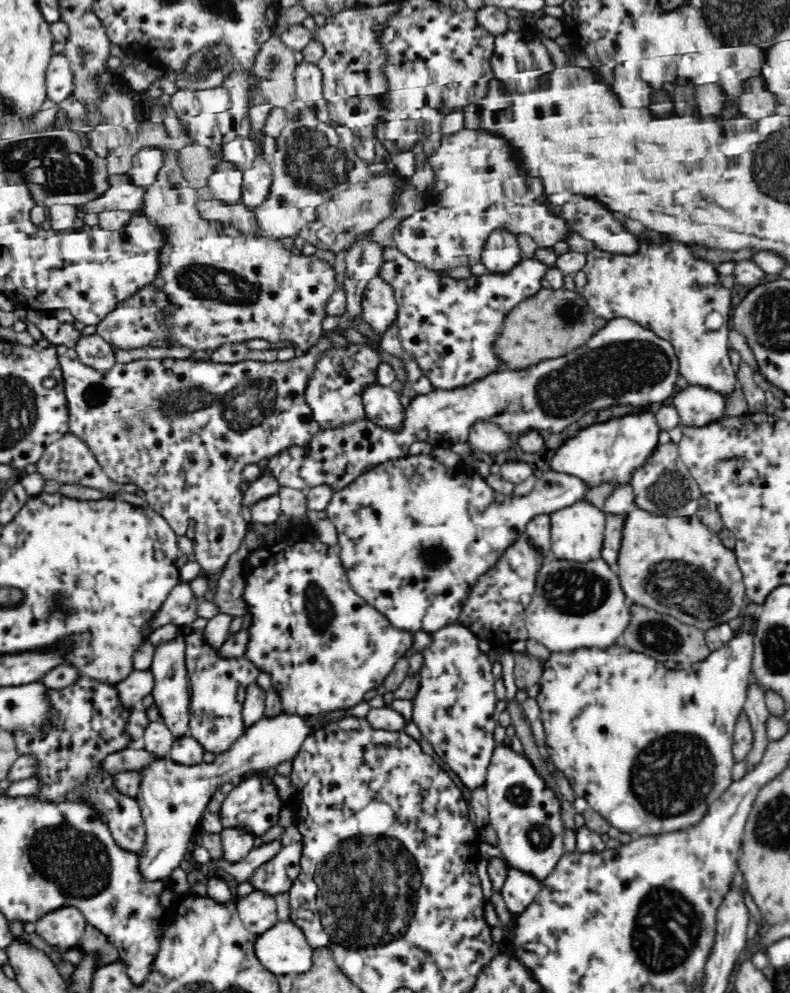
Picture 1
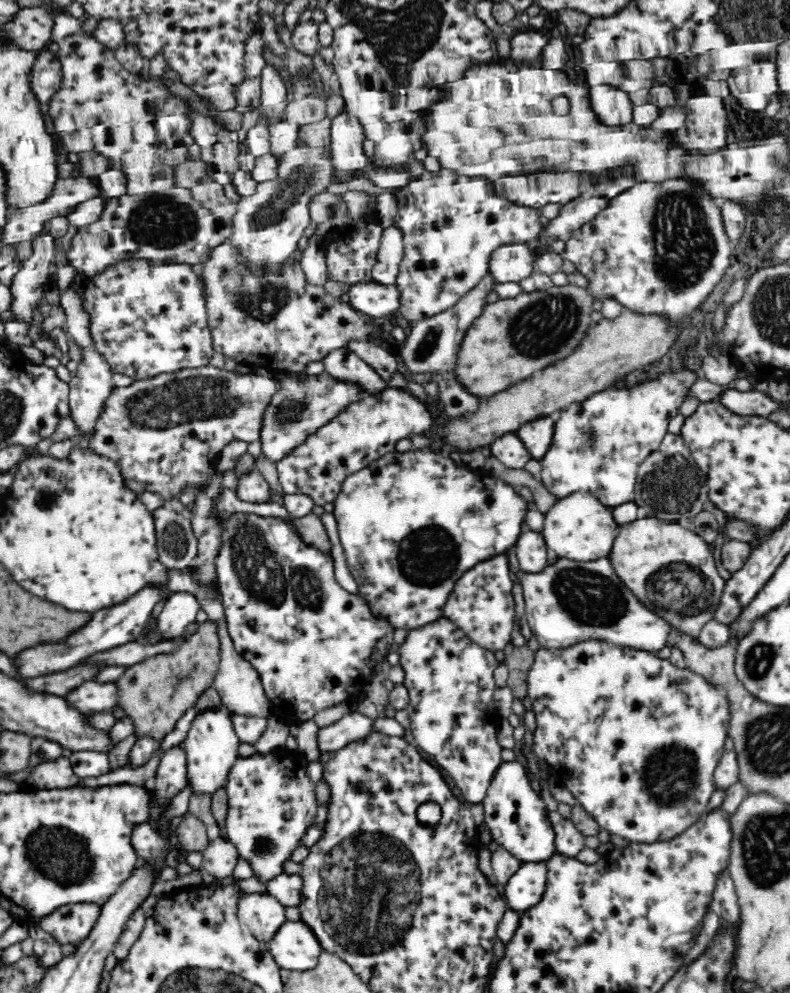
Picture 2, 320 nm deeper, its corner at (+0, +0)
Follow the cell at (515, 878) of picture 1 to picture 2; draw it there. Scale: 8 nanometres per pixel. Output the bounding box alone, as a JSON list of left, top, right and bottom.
[502,863,546,912]

